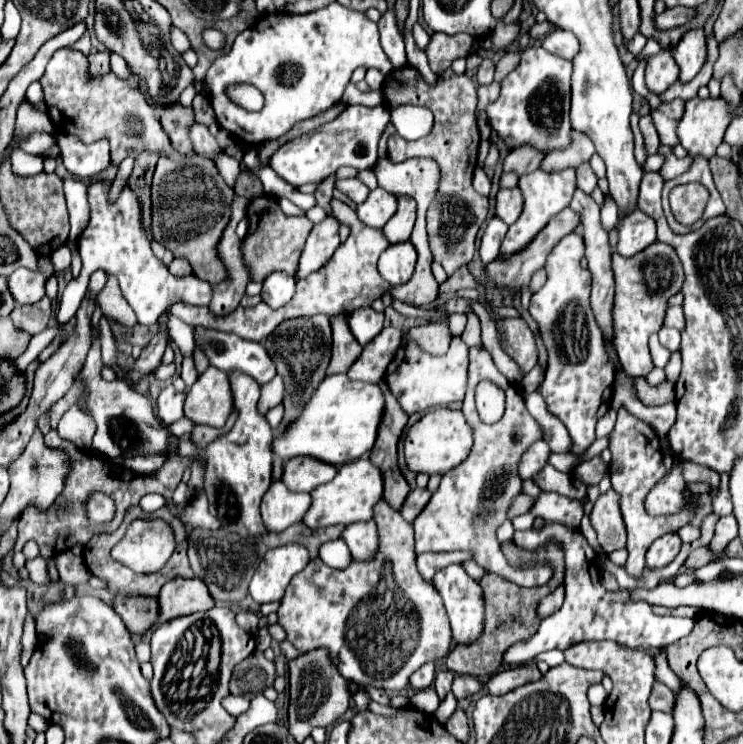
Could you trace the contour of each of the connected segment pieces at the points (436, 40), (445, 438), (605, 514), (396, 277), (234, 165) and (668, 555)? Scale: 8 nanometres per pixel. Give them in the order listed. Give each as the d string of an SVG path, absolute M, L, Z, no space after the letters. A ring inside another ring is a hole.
M442 32L432 34L430 44L426 48L432 72L440 74L442 70L448 70L456 58L468 56L474 50L474 46L476 40L470 38L470 34L456 34L456 36L448 36Z
M438 408L428 414L424 414L414 426L410 426L406 440L404 440L404 454L406 464L412 472L426 472L426 474L446 474L450 468L462 464L472 446L474 446L474 434L460 410L450 408Z
M614 490L598 496L590 522L598 534L598 544L606 554L626 546L626 528L622 526L622 512L618 510L618 494Z
M410 240L388 246L388 250L382 252L378 260L378 272L392 286L408 282L414 272L414 266L416 266L416 248L412 246Z
M224 152L218 154L218 156L214 158L214 162L216 162L220 174L224 176L224 180L228 182L228 186L234 186L234 180L236 180L236 176L238 176L238 172L240 172L240 162L238 162L236 158L224 154Z
M670 532L670 534L664 534L664 536L656 538L654 544L648 548L646 564L650 568L662 568L662 566L670 564L678 556L680 546L682 546L682 540L676 532Z

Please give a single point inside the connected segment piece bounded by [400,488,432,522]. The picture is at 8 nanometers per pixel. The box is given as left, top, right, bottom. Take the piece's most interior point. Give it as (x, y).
(417, 498)

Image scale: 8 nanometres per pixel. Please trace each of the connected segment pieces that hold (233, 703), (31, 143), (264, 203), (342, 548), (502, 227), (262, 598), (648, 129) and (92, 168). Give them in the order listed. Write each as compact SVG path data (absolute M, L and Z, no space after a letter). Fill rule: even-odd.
M228 696L228 698L224 698L224 708L232 714L232 716L240 716L240 714L244 714L248 708L250 708L250 700L246 700L246 698L242 698L242 696Z
M32 134L24 144L22 148L30 154L40 154L40 152L48 152L54 148L54 138L50 134Z
M262 196L256 200L250 200L248 206L248 234L242 244L244 260L250 266L252 280L264 282L268 274L282 270L290 276L296 276L298 272L298 258L302 254L302 246L312 230L312 222L306 216L284 216L278 208L276 200L272 202L272 196Z
M334 540L334 542L326 542L320 548L320 558L336 570L344 570L350 562L352 562L352 554L348 550L348 546L342 540Z
M494 216L486 230L484 230L484 236L482 236L482 242L480 242L480 258L484 264L490 264L498 258L498 248L506 236L506 222L502 222L498 216Z
M286 544L268 550L250 580L250 596L256 602L278 602L292 576L308 566L308 550L298 544Z
M650 116L640 118L640 130L642 130L648 154L656 154L658 148L660 148L660 140L658 140L658 132L656 132L656 126L654 126L654 122L652 122Z
M58 132L58 146L68 172L74 174L76 178L94 178L110 164L106 138L100 138L100 142L88 146L80 142L80 138L74 138L72 134Z

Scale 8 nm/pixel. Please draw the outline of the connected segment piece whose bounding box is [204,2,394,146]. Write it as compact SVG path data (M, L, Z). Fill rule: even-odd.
M334 2L302 16L266 14L254 28L238 34L232 48L212 62L204 84L210 88L210 104L218 124L230 134L236 134L240 142L258 146L268 140L278 140L296 122L308 120L338 104L352 72L360 66L376 68L384 76L394 70L380 46L378 26L364 12ZM234 84L258 88L264 96L264 108L260 112L246 112L232 102L226 88Z

